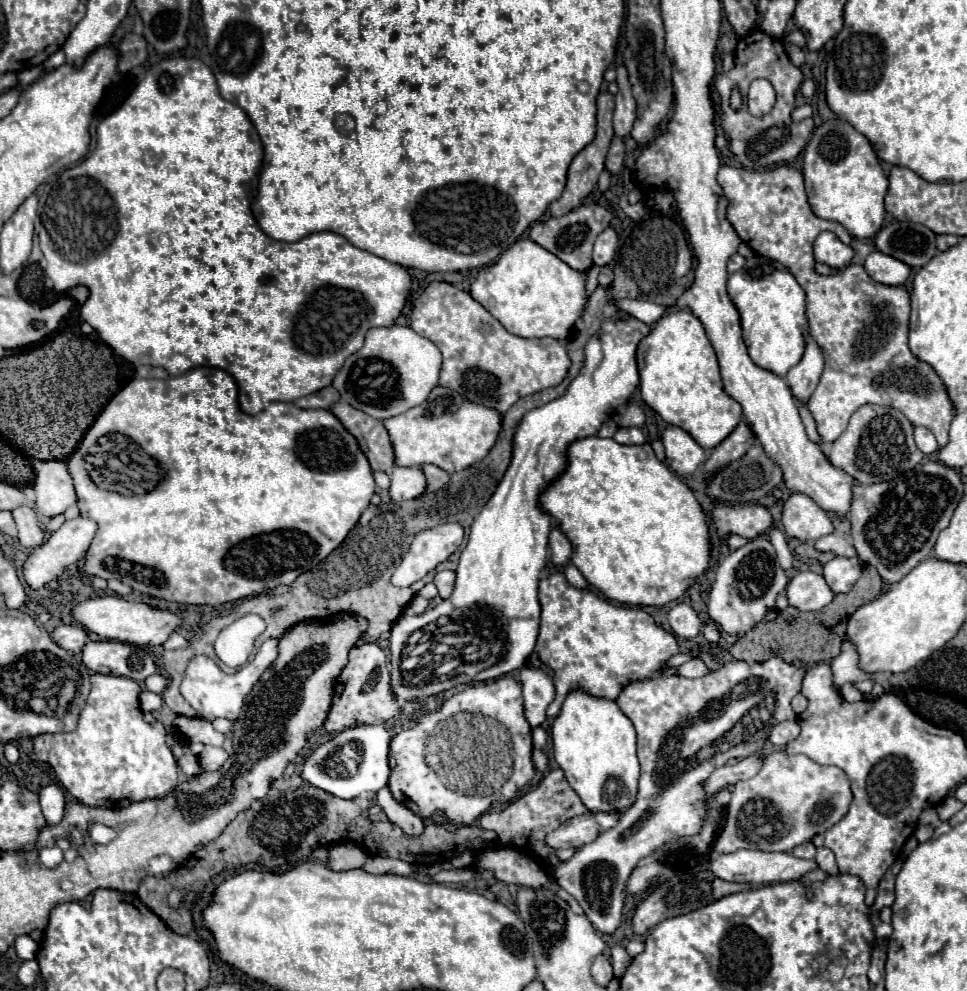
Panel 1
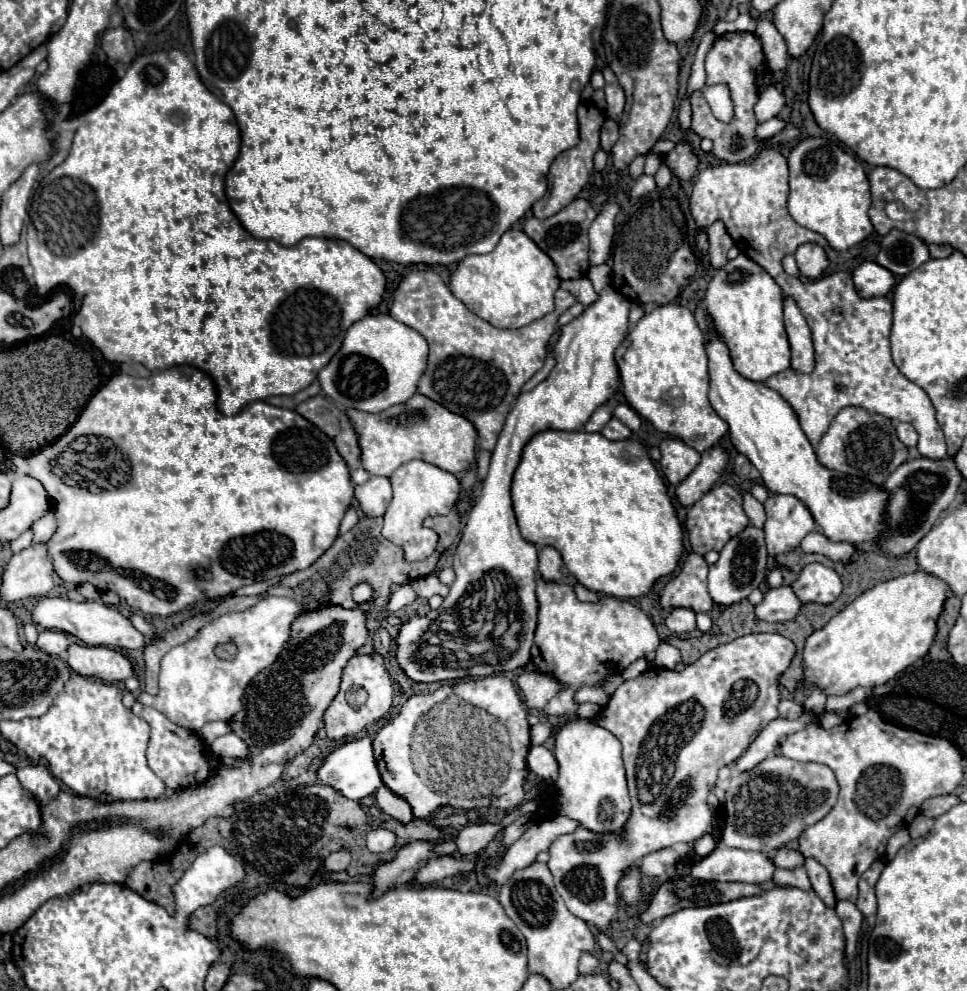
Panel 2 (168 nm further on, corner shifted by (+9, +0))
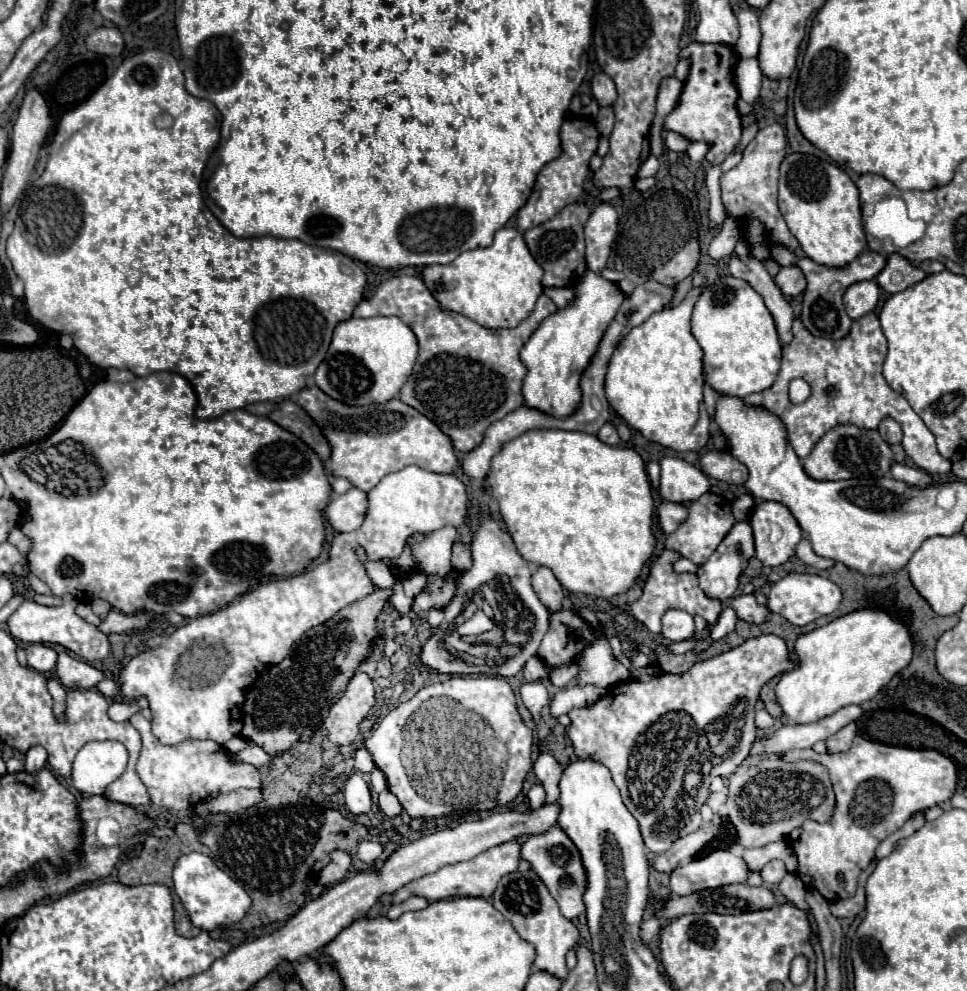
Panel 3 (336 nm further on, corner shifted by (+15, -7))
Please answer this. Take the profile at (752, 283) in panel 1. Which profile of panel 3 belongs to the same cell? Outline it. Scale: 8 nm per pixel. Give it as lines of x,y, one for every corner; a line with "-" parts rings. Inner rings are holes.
731,275
709,285
697,299
691,315
691,333
703,349
705,381
717,395
745,397
765,391
781,367
781,341
761,295
743,279

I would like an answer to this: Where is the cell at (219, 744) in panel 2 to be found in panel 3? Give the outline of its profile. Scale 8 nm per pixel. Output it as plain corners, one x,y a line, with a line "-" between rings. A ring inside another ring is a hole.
249,741
249,749
245,749
245,751
241,751
241,753
237,753
237,757
239,759
243,759
243,761
249,761
253,767
257,767
257,769
267,769
269,765
271,765
271,755
267,755
261,747
257,747
255,743
251,743

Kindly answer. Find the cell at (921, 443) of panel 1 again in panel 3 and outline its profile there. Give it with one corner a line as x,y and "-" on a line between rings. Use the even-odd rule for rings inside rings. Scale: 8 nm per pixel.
885,417
885,419
879,423
877,431
879,431
881,439
883,439
883,441
887,441
889,445
893,445
893,443
899,443
899,441
901,441
901,425
899,425
893,417

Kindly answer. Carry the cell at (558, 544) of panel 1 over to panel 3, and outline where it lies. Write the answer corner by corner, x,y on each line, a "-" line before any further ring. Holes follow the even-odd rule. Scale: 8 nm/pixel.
539,567
533,573
533,589
537,593
537,597
541,599
541,603
549,609
549,611
561,611
563,609
563,587
561,583
555,579
555,575
551,573
551,569
547,567

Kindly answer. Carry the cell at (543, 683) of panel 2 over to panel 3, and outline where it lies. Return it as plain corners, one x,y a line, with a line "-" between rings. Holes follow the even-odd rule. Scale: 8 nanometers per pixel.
595,625
595,639
583,651
583,663
579,665
577,683
579,685
591,683
591,685
607,689
607,687
613,687
617,683
623,683
629,679
631,679
629,669
623,667
613,657
613,651
611,651
607,639
603,637
601,629

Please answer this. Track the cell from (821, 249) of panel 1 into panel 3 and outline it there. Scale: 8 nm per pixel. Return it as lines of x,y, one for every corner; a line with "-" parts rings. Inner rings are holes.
781,267
781,271
775,277
775,285
781,289
787,297
799,297
805,291
805,277
797,267

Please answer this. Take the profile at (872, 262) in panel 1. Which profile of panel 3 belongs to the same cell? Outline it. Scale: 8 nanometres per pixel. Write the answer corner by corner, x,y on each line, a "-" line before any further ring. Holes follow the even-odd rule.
861,281
853,283
843,295
845,311
851,319
859,319
867,313
871,313
879,303
879,287
875,281

